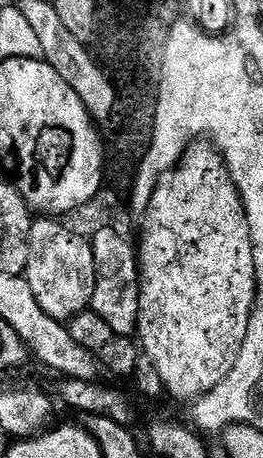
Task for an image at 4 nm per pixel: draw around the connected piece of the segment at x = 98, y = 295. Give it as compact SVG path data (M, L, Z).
M111 226L102 229L91 238L93 245L93 255L96 257L96 265L98 266L96 291L93 293L93 301L91 310L94 310L98 316L116 333L121 335L133 336L137 332L139 319L139 273L138 273L138 255L135 244L130 243L118 230L117 226Z

